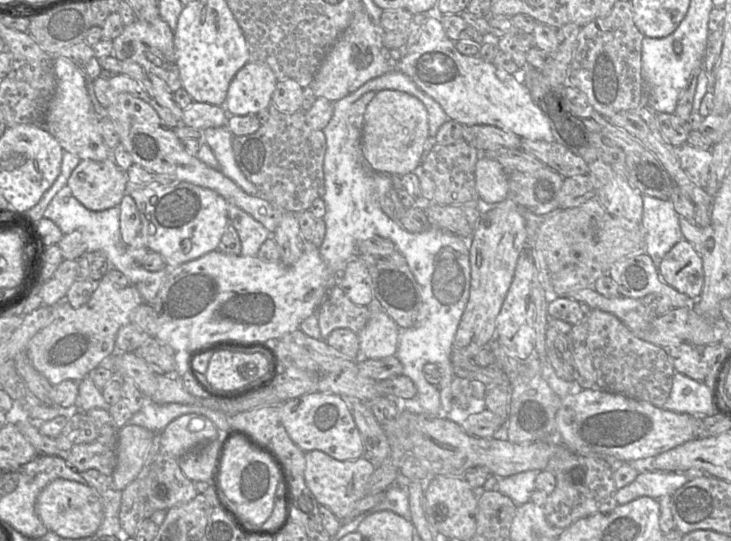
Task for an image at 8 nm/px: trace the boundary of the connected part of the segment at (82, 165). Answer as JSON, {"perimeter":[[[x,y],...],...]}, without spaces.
{"perimeter":[[[110,151],[110,157],[108,157],[107,160],[102,161],[102,162],[98,162],[98,161],[94,161],[94,160],[90,160],[90,159],[84,159],[81,160],[80,163],[73,169],[73,171],[71,172],[66,185],[71,189],[71,192],[73,194],[73,196],[87,209],[92,210],[92,211],[103,211],[112,207],[116,207],[119,206],[122,198],[124,197],[124,195],[126,194],[126,187],[127,187],[127,182],[128,182],[128,177],[126,174],[126,171],[120,169],[115,162],[112,160],[112,154]]]}

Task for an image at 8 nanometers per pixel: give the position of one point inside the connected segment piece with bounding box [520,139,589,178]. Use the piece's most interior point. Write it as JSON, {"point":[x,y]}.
{"point":[554,155]}

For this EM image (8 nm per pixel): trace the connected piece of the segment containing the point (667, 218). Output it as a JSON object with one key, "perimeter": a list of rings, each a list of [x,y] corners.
{"perimeter":[[[643,196],[643,216],[645,251],[658,268],[664,256],[683,239],[680,216],[670,200]]]}

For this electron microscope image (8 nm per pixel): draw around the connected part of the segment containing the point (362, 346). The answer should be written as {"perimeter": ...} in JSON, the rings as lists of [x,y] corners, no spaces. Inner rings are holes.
{"perimeter":[[[374,297],[367,306],[370,318],[357,333],[361,358],[381,359],[395,356],[401,329]]]}

